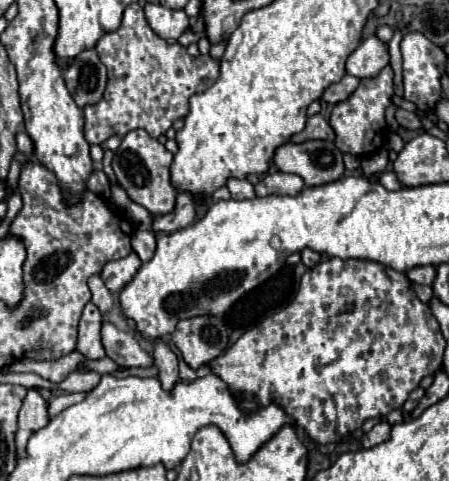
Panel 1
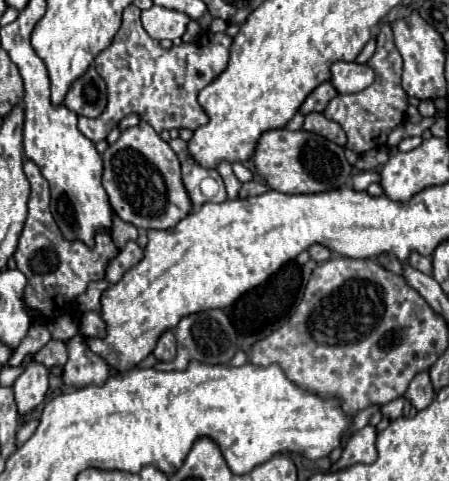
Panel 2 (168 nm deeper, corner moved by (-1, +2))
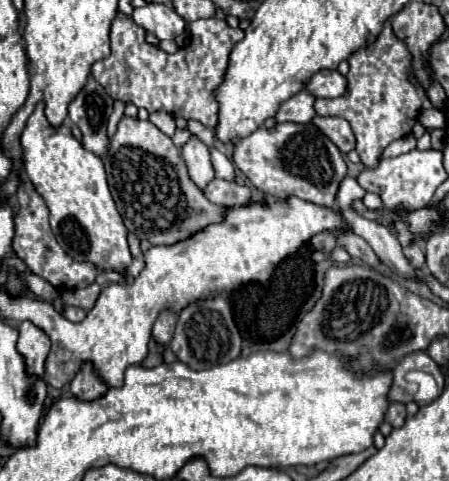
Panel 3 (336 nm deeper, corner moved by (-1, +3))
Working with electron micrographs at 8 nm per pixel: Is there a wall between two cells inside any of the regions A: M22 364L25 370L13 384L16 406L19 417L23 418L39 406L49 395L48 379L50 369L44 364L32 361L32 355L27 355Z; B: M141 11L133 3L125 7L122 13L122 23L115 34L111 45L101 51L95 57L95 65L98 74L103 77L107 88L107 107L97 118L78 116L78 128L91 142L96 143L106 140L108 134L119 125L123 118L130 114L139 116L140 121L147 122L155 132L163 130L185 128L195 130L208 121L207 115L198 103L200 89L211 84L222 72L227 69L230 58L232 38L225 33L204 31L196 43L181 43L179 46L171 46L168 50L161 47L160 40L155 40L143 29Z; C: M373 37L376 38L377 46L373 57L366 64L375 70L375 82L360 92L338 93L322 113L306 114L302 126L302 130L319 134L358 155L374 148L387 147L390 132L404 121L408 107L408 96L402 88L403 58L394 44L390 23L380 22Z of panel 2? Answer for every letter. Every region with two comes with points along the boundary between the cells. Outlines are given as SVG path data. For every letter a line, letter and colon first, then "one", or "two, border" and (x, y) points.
A: one
B: one
C: two, border (321, 113), (332, 119), (343, 130), (346, 138), (344, 146)

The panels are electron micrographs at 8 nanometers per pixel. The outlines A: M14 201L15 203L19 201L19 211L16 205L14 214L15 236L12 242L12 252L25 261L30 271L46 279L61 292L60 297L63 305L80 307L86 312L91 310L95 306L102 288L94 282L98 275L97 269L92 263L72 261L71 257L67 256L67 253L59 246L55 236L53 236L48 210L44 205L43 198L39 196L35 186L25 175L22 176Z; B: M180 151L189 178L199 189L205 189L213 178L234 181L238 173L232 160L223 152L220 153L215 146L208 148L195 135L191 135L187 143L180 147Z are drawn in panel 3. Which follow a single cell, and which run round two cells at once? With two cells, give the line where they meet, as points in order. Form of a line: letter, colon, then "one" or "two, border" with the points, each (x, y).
A: two, border (94, 282), (84, 287), (65, 289), (61, 293)
B: two, border (210, 148), (209, 156), (215, 177)

